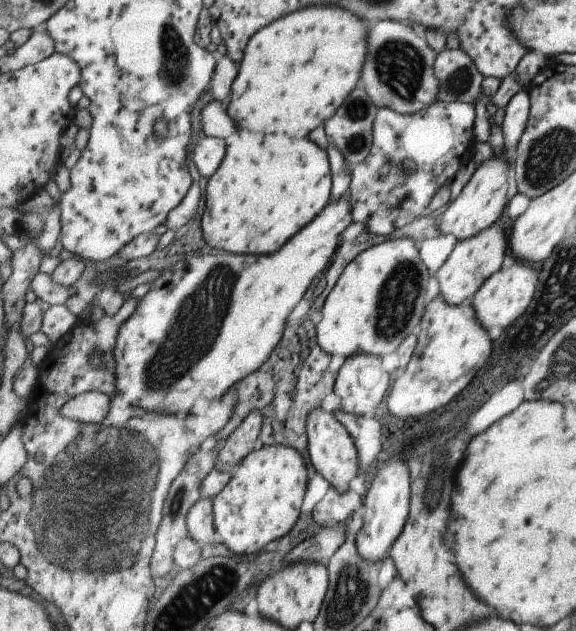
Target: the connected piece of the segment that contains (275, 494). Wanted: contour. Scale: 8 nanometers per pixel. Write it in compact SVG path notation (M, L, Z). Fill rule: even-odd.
M263 444L244 458L229 484L213 499L217 533L229 550L251 558L295 528L310 482L308 460L300 450L289 445Z

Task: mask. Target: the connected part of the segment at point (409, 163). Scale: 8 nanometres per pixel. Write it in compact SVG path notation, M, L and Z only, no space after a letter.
M437 101L428 109L414 115L401 114L399 111L383 107L377 110L374 122L374 145L369 156L351 171L352 179L349 200L355 222L365 223L370 231L387 238L403 229L423 214L441 186L450 184L467 161L473 159L476 141L474 126L476 105L471 103Z

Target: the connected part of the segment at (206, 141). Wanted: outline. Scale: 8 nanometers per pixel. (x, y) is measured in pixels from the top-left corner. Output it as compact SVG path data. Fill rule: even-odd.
M205 136L194 148L193 161L199 174L211 178L225 160L227 144L219 137Z

